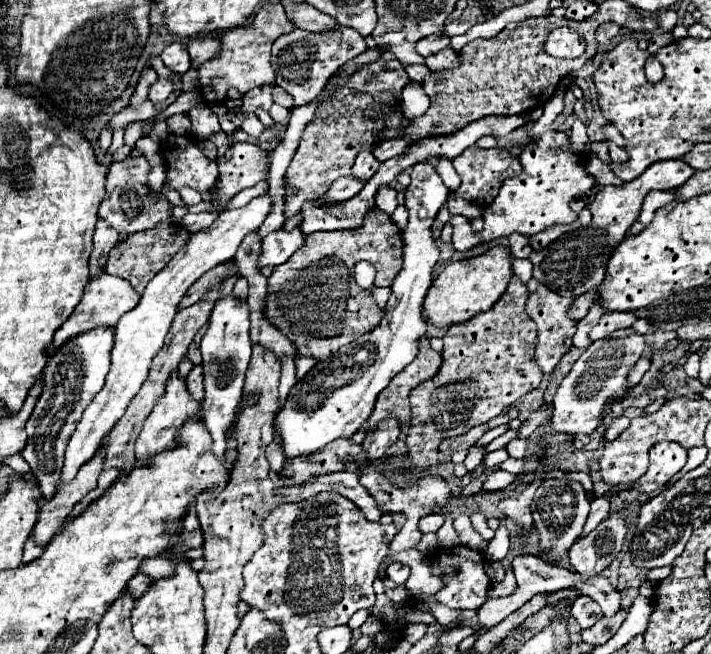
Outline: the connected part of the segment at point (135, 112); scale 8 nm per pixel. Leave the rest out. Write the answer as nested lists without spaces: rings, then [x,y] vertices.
[[[150,100],[142,102],[140,106],[126,106],[120,114],[116,114],[112,120],[110,120],[110,128],[118,128],[122,124],[128,124],[128,122],[142,122],[142,120],[148,120],[154,116],[154,106]]]

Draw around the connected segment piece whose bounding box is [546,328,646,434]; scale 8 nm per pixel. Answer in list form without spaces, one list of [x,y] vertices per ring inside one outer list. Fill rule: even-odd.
[[[622,328],[610,334],[606,340],[596,340],[590,348],[582,352],[570,374],[558,386],[554,396],[554,416],[552,422],[546,424],[546,432],[566,432],[566,434],[592,434],[596,426],[602,422],[602,408],[610,396],[624,400],[628,390],[624,388],[626,376],[632,364],[644,354],[646,340],[642,334],[632,328]]]

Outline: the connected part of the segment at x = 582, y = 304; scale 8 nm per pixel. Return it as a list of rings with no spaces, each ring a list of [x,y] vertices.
[[[592,290],[592,292],[588,292],[588,294],[582,294],[580,298],[576,298],[576,302],[574,302],[574,306],[570,308],[570,318],[576,318],[576,320],[582,320],[586,314],[588,314],[588,310],[590,310],[590,306],[594,304],[594,302],[598,302],[600,300],[600,294],[596,292],[596,290]]]

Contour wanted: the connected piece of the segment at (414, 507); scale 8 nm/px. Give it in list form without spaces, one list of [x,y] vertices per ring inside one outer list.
[[[360,474],[360,484],[370,492],[370,496],[376,500],[378,508],[384,512],[384,514],[390,514],[390,512],[402,512],[406,514],[406,518],[416,518],[420,520],[422,516],[426,514],[432,514],[432,512],[440,512],[448,506],[450,498],[452,498],[452,492],[450,492],[450,486],[446,484],[446,480],[440,476],[440,474],[424,474],[422,478],[418,478],[412,486],[408,488],[396,488],[392,486],[386,476],[364,476]]]

